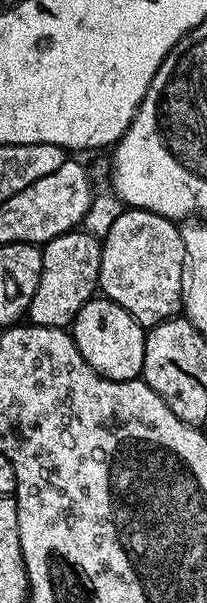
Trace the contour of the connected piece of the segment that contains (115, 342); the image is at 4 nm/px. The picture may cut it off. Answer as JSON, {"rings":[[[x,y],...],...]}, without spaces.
{"rings":[[[104,297],[88,299],[73,318],[71,334],[83,361],[87,361],[87,365],[91,365],[91,369],[103,377],[122,383],[141,375],[146,328],[137,323],[127,309],[115,305],[115,301]]]}

